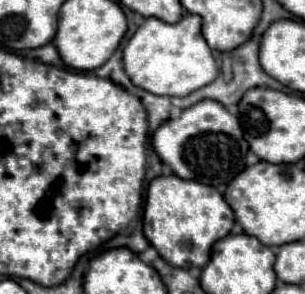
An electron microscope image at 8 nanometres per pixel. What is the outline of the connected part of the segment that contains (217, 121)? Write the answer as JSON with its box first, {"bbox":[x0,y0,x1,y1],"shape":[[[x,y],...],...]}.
{"bbox":[152,99,248,185],"shape":[[[204,99],[182,111],[180,117],[168,119],[152,135],[152,147],[178,177],[192,179],[204,185],[228,185],[240,171],[244,171],[248,143],[244,141],[238,119],[218,101]]]}

